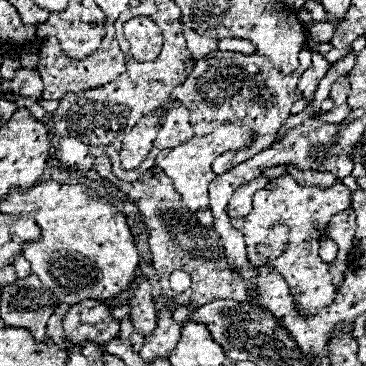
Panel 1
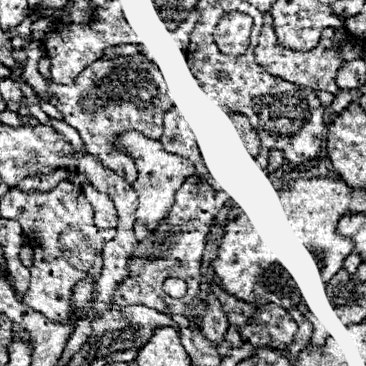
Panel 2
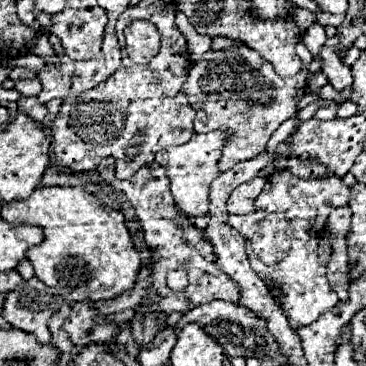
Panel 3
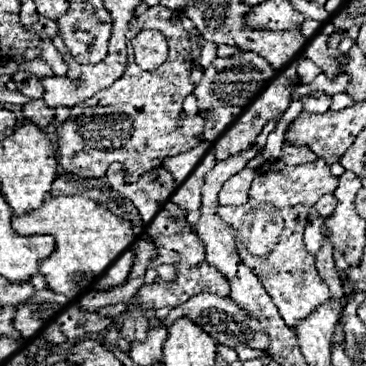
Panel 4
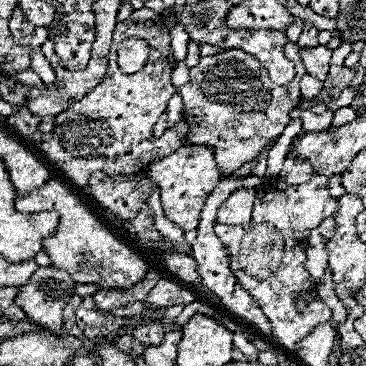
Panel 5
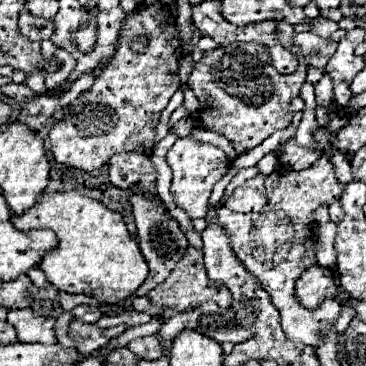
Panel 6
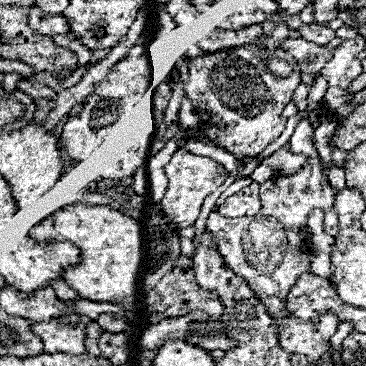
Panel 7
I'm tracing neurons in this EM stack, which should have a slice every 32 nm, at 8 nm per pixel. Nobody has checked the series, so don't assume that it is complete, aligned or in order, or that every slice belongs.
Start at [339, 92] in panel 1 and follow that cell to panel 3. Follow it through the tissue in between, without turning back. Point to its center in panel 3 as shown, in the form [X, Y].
[340, 76]

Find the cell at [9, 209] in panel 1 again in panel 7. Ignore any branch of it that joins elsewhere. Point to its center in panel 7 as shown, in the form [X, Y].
[125, 268]

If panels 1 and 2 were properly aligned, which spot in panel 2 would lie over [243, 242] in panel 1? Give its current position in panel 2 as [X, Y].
[104, 253]

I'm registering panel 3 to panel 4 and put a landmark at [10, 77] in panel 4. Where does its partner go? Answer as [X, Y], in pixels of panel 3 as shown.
[6, 73]

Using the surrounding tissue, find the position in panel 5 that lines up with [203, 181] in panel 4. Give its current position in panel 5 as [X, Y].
[202, 200]

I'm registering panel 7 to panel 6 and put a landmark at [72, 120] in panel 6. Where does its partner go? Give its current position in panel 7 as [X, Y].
[85, 115]

